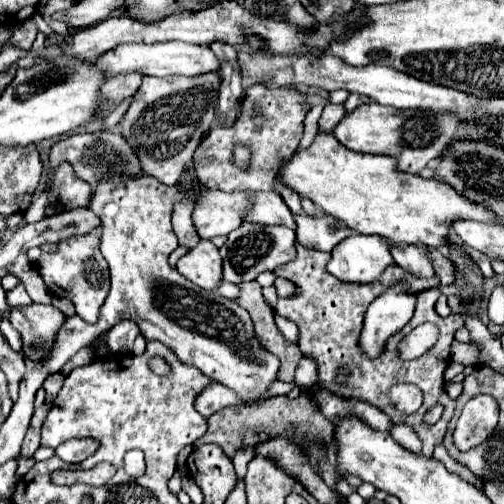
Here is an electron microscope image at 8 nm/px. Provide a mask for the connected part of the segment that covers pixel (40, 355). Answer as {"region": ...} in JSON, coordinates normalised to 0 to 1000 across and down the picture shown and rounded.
{"region":[[[62,603],[26,611],[18,635],[46,671],[46,706],[65,718],[85,718],[93,698],[101,698],[109,659],[129,643],[129,623],[109,607]]]}

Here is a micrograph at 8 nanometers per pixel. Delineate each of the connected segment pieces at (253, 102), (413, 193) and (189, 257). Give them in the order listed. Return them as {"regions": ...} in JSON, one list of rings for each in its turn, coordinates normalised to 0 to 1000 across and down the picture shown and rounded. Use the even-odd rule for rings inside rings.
{"regions":[[[[502,167],[486,179],[486,194],[478,202],[478,230],[458,254],[423,250],[419,262],[403,274],[395,294],[387,298],[387,349],[391,357],[427,377],[466,381],[466,377],[542,377],[546,341],[554,325],[581,310],[585,294],[593,290],[603,264],[601,240],[615,220],[617,208],[607,188],[589,175],[550,175],[538,179],[518,167]],[[514,210],[518,226],[502,230],[502,214]],[[478,282],[502,298],[498,333],[474,337],[462,329],[462,286]]],[[[633,262],[609,298],[589,302],[550,349],[593,381],[597,393],[621,397],[645,425],[685,440],[696,456],[712,464],[748,464],[792,488],[887,488],[895,484],[891,464],[903,437],[986,440],[970,413],[903,381],[887,361],[796,341],[788,337],[788,317],[776,310],[688,298],[661,266],[645,262]]],[[[399,476],[355,520],[351,536],[403,575],[427,575],[442,556],[435,492],[419,476]]]]}

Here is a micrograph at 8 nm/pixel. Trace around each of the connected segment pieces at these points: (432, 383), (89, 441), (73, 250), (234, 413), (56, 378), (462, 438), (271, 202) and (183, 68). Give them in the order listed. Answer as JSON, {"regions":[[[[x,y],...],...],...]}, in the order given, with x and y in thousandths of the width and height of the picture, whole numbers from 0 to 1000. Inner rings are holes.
{"regions":[[[[585,484],[585,492],[589,492],[585,516],[573,516],[569,524],[542,536],[546,548],[577,556],[589,571],[577,591],[554,591],[554,599],[546,607],[546,619],[573,631],[573,635],[581,635],[593,647],[589,687],[597,690],[601,702],[613,702],[629,714],[629,722],[633,722],[633,766],[649,770],[653,778],[661,778],[669,786],[700,786],[700,790],[712,790],[720,798],[732,798],[732,802],[756,810],[760,817],[768,817],[780,837],[808,837],[831,861],[831,869],[839,877],[839,901],[855,905],[863,881],[879,873],[887,841],[891,841],[891,833],[899,829],[899,817],[903,817],[903,794],[895,794],[887,786],[883,770],[879,770],[879,734],[891,722],[891,694],[895,694],[899,667],[903,667],[907,651],[915,651],[911,623],[895,621],[889,629],[875,631],[863,619],[863,599],[875,587],[875,579],[859,567],[875,563],[871,552],[859,548],[859,552],[843,556],[843,552],[831,552],[831,548],[800,536],[796,528],[780,524],[740,562],[688,563],[688,560],[677,560],[677,556],[661,552],[657,544],[649,544],[647,524],[657,514],[655,500],[617,496],[617,492],[597,484]],[[788,556],[804,556],[808,567],[819,579],[827,579],[827,571],[855,571],[855,575],[831,579],[823,623],[812,635],[812,643],[800,651],[796,667],[804,667],[808,659],[815,659],[823,647],[831,647],[839,639],[879,639],[879,645],[877,641],[871,643],[871,675],[863,679],[863,687],[851,698],[843,698],[835,710],[812,714],[812,718],[800,718],[788,706],[788,683],[796,675],[788,675],[784,667],[776,667],[776,675],[768,675],[768,690],[760,690],[752,710],[732,710],[712,690],[712,659],[720,651],[724,615],[748,587],[756,585],[776,563],[784,563]],[[792,758],[815,758],[815,762],[835,770],[839,806],[823,821],[812,821],[812,825],[796,821],[776,802],[776,794],[764,790],[772,782],[776,766],[792,762]],[[867,802],[875,802],[883,810],[879,829],[867,841],[847,845],[839,837],[839,825],[843,825],[847,813],[855,813]]],[[[157,869],[157,873],[133,873],[121,885],[109,889],[109,901],[129,917],[165,917],[196,889],[196,877],[185,869]]],[[[188,452],[169,468],[145,468],[117,480],[117,500],[81,504],[81,512],[73,516],[73,536],[89,556],[97,579],[105,587],[121,587],[125,579],[125,587],[133,587],[149,603],[153,623],[161,631],[181,631],[181,635],[192,635],[196,611],[204,607],[204,595],[216,583],[216,532],[208,512],[200,508],[196,476],[200,476],[196,452]]],[[[607,778],[607,788],[591,788],[573,794],[569,786],[546,786],[538,794],[526,794],[522,802],[494,802],[494,806],[450,806],[435,817],[438,825],[419,825],[415,829],[415,853],[403,869],[395,869],[383,883],[369,885],[351,907],[351,925],[367,923],[371,909],[383,897],[383,889],[395,889],[399,881],[411,877],[427,877],[438,889],[450,893],[450,905],[462,909],[470,893],[490,889],[490,885],[514,885],[518,877],[530,877],[538,869],[554,869],[562,865],[573,849],[585,849],[585,877],[601,879],[613,875],[641,875],[649,885],[649,897],[633,917],[633,940],[641,948],[641,956],[649,964],[665,964],[665,956],[673,952],[665,921],[669,921],[669,889],[661,877],[661,841],[641,825],[637,810],[629,806],[629,798],[621,796],[615,782]]],[[[105,742],[105,746],[97,746],[93,754],[89,754],[89,762],[85,762],[85,770],[89,770],[89,778],[93,778],[93,798],[101,802],[105,794],[109,794],[109,786],[117,782],[117,774],[121,774],[121,766],[125,766],[125,742]]],[[[950,782],[935,790],[903,849],[903,885],[911,893],[931,893],[946,881],[954,881],[986,845],[990,833],[990,806],[984,794],[966,782]]],[[[490,381],[506,393],[502,413],[490,425],[490,440],[518,440],[518,444],[562,444],[585,452],[585,437],[569,405],[550,381]]],[[[319,83],[319,87],[240,87],[224,95],[220,103],[208,103],[192,119],[192,135],[208,143],[212,155],[240,147],[240,143],[284,143],[296,151],[343,151],[343,147],[363,147],[363,151],[399,151],[411,143],[435,143],[438,123],[423,107],[415,91],[391,91],[391,87],[371,87],[371,83]]]]}

